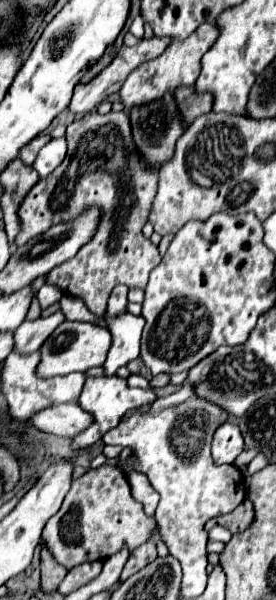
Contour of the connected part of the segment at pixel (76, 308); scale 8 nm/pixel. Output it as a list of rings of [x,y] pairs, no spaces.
[[[65,294],[60,300],[60,309],[66,316],[66,320],[89,322],[92,324],[98,323],[99,325],[106,327],[104,318],[92,314],[82,299],[77,296]]]

